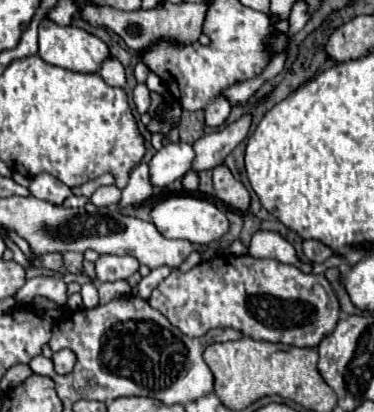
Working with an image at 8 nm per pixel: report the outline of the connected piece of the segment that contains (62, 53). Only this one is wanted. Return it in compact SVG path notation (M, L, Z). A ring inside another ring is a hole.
M42 20L40 22L40 52L38 52L38 56L44 62L56 64L60 68L68 68L68 70L82 72L82 74L92 74L92 72L98 72L100 66L110 58L110 48L98 36L94 36L82 28L58 26L50 20Z

